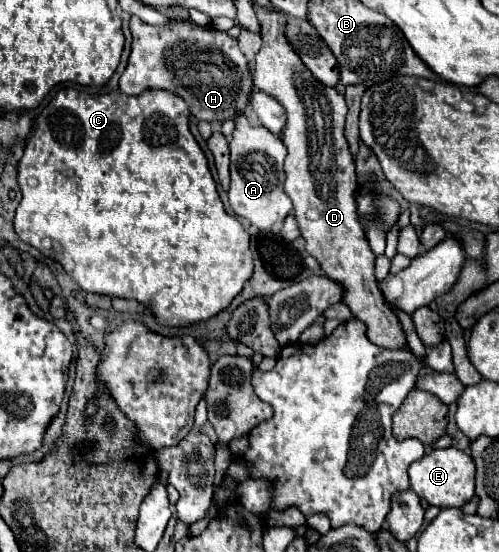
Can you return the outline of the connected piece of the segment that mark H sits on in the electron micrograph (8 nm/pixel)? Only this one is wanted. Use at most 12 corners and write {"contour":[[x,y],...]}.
{"contour":[[191,18],[129,22],[125,94],[161,88],[191,116],[249,106],[237,40]]}

